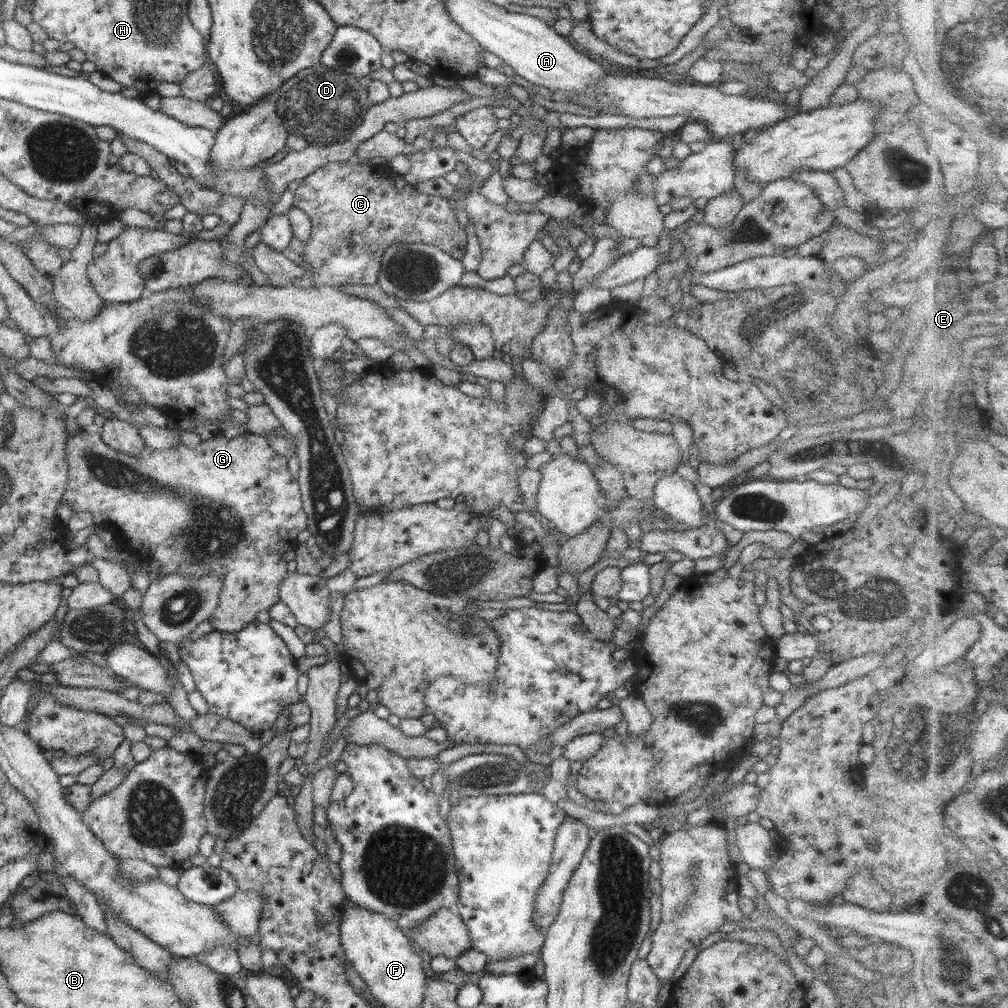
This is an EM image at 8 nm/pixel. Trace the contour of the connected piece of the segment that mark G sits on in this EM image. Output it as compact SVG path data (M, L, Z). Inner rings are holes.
M77 430L73 436L66 434L64 449L64 458L68 469L67 483L58 506L67 506L75 512L87 512L92 516L92 523L101 525L103 528L110 530L118 543L117 551L124 554L131 554L137 557L138 562L150 562L155 560L159 567L159 575L168 574L185 574L199 578L203 574L211 574L221 578L223 587L219 591L219 603L217 610L207 617L207 622L211 624L213 630L217 632L235 632L241 630L246 624L255 621L255 614L260 610L269 610L271 605L279 601L279 584L287 576L285 569L286 561L281 559L281 555L287 551L293 551L298 546L297 535L306 530L306 516L302 509L302 500L299 494L299 488L296 480L287 470L287 459L279 457L268 444L268 438L263 435L243 433L235 438L224 438L219 432L214 434L209 440L201 440L194 448L189 448L178 442L177 446L171 446L162 452L151 450L148 447L143 448L138 456L128 456L122 452L116 452L108 448L102 441L97 430L89 431Z

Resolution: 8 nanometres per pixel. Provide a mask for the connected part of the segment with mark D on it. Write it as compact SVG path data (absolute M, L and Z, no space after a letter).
M319 65L295 73L294 76L288 78L279 86L275 113L281 117L283 127L286 128L285 131L287 131L287 134L304 138L308 145L324 147L343 142L361 122L361 117L365 109L371 105L372 102L365 92L365 88L357 82L357 78L353 78L349 74L339 73L334 69L322 68Z

